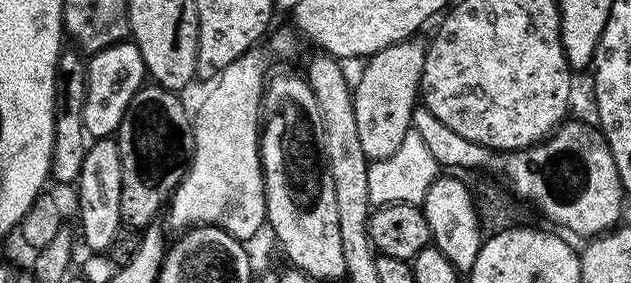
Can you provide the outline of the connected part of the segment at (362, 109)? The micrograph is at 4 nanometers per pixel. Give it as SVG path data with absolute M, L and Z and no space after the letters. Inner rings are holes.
M410 40L391 44L379 52L370 54L365 66L352 87L355 124L359 124L359 141L363 152L371 160L391 156L403 144L403 136L413 125L413 109L419 105L419 91L423 64L424 41Z

